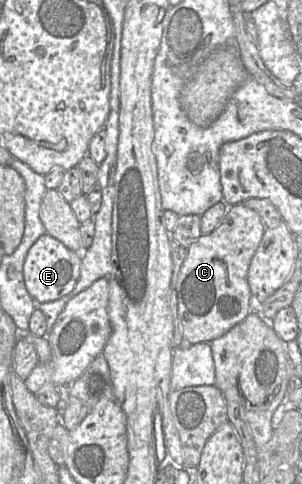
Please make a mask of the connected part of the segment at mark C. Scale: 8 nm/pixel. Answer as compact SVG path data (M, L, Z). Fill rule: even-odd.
M239 203L228 207L222 221L210 234L201 235L190 245L176 285L178 312L184 334L181 347L211 343L251 312L254 300L247 274L265 229L260 215Z

